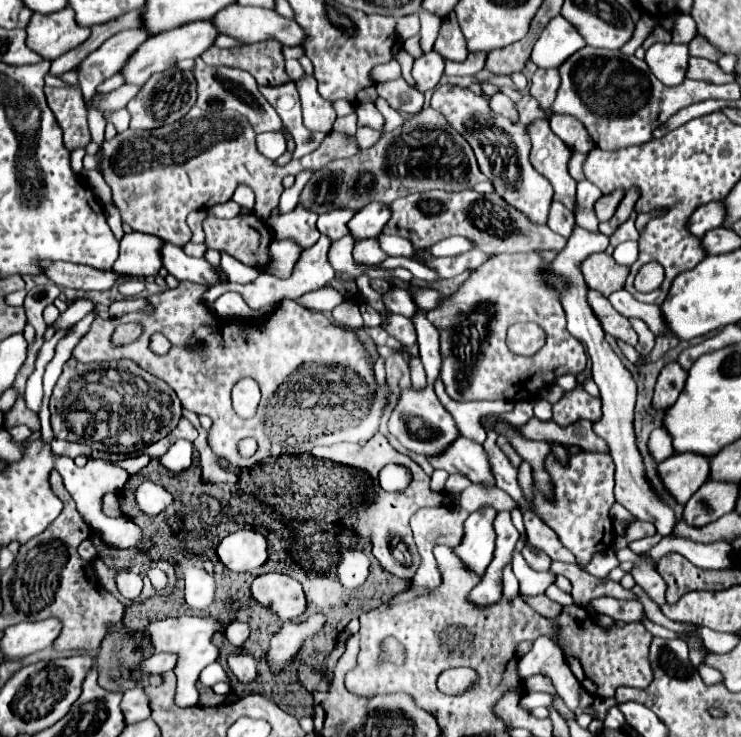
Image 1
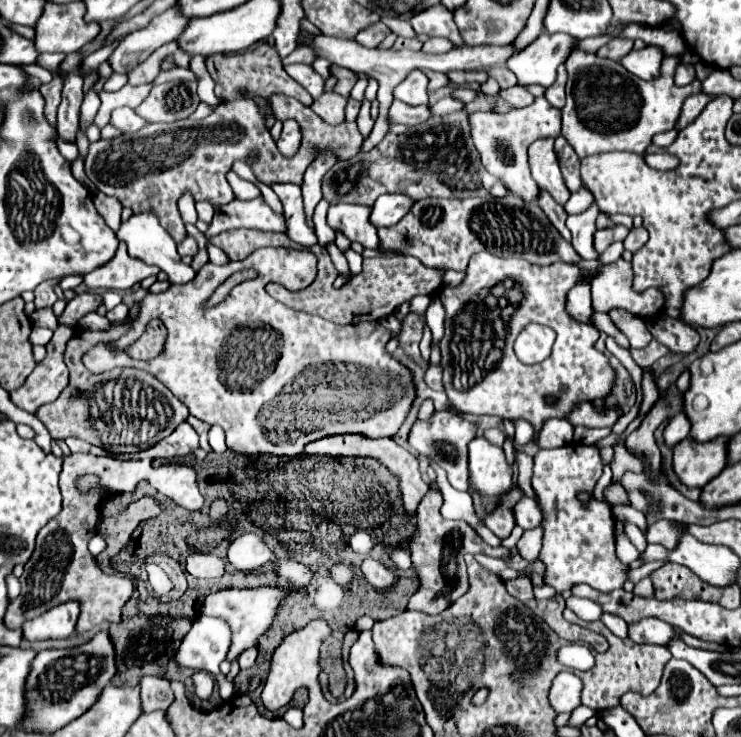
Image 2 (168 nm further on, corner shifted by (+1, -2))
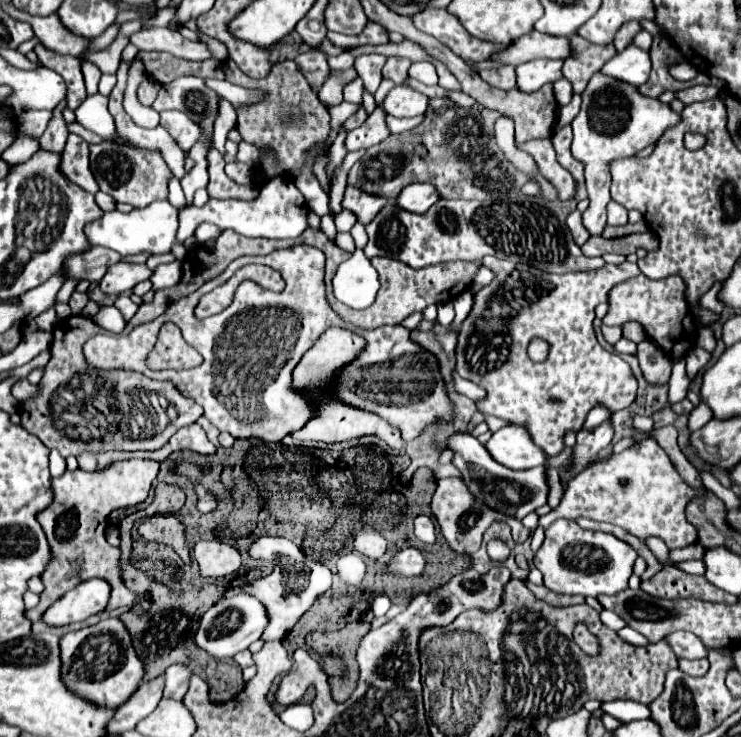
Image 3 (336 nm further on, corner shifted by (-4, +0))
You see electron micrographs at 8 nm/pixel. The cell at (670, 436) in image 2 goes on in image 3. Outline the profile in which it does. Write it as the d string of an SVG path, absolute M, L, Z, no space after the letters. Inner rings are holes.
M701 402L701 404L695 406L695 410L689 414L687 426L689 426L689 430L693 432L693 430L703 428L709 420L711 420L711 410L707 410L707 406L703 406L703 402Z

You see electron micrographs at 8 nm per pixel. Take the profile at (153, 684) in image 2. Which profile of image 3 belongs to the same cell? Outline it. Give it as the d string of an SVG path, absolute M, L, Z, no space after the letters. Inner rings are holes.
M169 666L163 674L165 678L165 690L163 690L163 698L173 698L173 700L181 700L183 694L187 692L187 682L189 682L191 670L187 666Z

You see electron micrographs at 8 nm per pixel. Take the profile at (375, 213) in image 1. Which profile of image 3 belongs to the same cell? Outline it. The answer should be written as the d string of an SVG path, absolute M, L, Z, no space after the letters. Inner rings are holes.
M409 184L405 186L399 196L395 198L395 206L413 214L423 214L429 206L433 206L439 200L439 194L435 186L431 184Z

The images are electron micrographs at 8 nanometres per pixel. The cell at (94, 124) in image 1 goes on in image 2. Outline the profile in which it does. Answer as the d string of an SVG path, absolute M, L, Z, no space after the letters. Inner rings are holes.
M172 6L166 12L158 14L146 28L128 34L110 56L114 72L130 72L156 48L176 40L188 22L190 18L184 18L182 12L178 12L178 6Z

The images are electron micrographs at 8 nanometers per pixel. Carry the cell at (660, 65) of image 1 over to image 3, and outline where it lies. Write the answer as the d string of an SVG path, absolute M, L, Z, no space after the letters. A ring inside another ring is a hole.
M631 44L623 52L613 56L601 70L607 76L619 78L619 80L629 82L633 86L641 86L649 80L649 72L651 72L649 52Z

